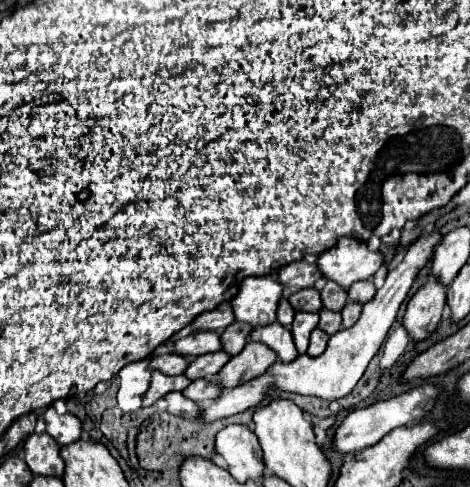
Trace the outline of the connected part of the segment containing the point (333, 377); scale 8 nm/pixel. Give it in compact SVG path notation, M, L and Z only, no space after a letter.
M432 232L428 236L418 238L406 252L404 260L392 268L386 276L384 286L376 292L376 298L370 300L368 304L362 306L362 316L360 320L352 326L352 328L344 328L340 332L336 332L334 336L330 336L328 340L328 348L324 350L324 354L312 358L308 354L298 356L294 362L276 362L266 374L244 382L236 388L226 388L222 392L222 396L218 400L214 400L210 406L202 408L202 416L200 420L204 422L212 422L218 418L226 418L226 416L234 416L238 412L244 412L248 408L258 406L270 390L280 390L280 392L294 392L294 394L304 394L304 396L316 396L316 398L324 398L324 400L338 400L344 398L352 392L352 388L358 384L358 380L362 378L366 366L370 364L370 360L374 358L374 354L378 352L378 348L384 344L386 334L398 314L400 304L406 300L408 290L418 274L418 270L432 258L436 244L442 240L442 236L438 232Z

